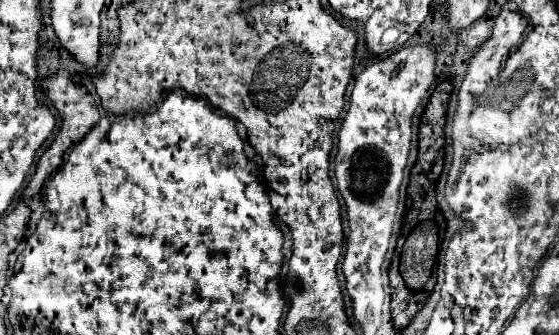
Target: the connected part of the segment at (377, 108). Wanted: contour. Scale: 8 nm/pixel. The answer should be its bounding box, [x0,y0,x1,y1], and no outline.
[334,46,434,318]

